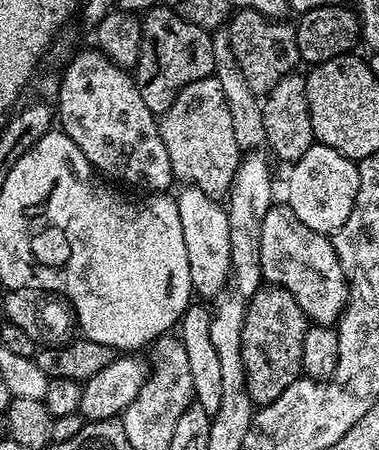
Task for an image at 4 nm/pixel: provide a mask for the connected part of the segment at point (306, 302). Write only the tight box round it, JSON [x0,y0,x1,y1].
[260,205,348,325]

